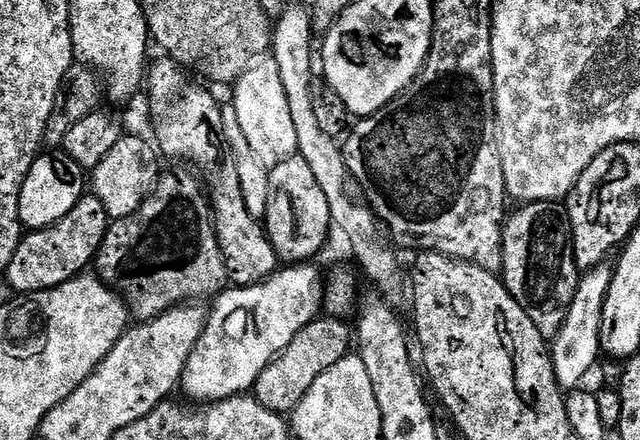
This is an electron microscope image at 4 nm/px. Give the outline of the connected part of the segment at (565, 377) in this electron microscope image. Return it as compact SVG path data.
M607 263L597 264L596 267L587 269L581 275L576 286L574 302L564 319L560 332L551 341L550 355L556 382L564 390L576 390L588 376L588 371L596 364L596 359L601 359L600 327L602 326L602 310L606 302L606 294L610 290L613 269Z

